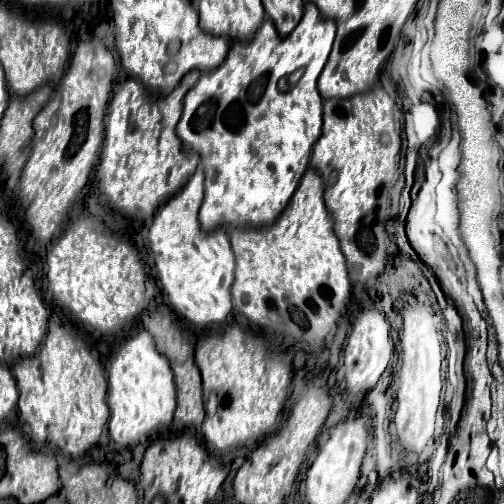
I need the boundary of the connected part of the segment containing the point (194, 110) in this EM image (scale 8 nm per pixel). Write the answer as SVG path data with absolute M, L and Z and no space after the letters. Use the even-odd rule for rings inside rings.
M306 3L302 21L288 37L274 33L270 19L264 21L260 33L256 33L252 41L232 41L224 63L218 69L204 73L186 93L176 133L182 139L184 151L198 153L200 163L204 165L206 189L200 207L200 225L206 233L218 227L270 225L286 209L308 167L312 147L322 133L322 97L316 89L316 81L328 61L334 37L336 23L332 19L324 19L316 5ZM298 69L304 69L298 83L288 91L280 91L280 79Z

